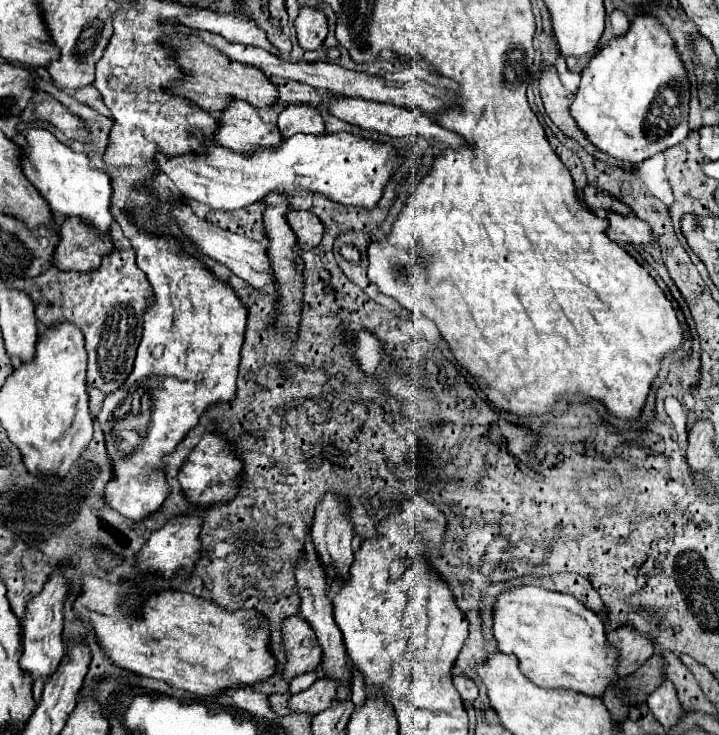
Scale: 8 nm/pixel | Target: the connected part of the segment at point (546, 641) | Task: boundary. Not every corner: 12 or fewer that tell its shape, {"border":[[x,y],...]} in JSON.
{"border":[[498,595],[494,635],[538,687],[602,697],[620,653],[572,595]]}

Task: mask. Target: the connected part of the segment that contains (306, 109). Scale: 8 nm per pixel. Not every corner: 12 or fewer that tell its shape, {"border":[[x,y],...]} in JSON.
{"border":[[288,105],[278,117],[284,139],[294,133],[324,133],[320,111]]}

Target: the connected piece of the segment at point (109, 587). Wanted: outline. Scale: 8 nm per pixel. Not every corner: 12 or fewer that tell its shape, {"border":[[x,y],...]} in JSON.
{"border":[[90,577],[74,611],[120,667],[198,697],[276,673],[270,623],[190,593],[120,611]]}

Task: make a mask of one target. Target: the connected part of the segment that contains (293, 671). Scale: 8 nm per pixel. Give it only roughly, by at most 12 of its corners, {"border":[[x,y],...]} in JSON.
{"border":[[300,615],[282,623],[284,679],[322,661],[314,629]]}

